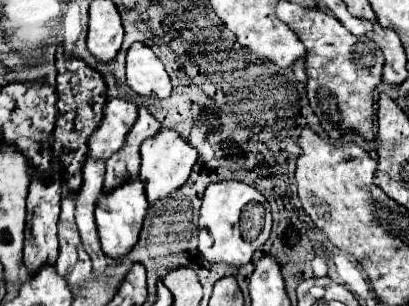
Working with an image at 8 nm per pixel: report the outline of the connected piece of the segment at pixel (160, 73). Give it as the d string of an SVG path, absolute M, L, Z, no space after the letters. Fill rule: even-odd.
M134 42L126 56L126 82L140 96L168 98L172 92L168 72L158 56L142 42Z

